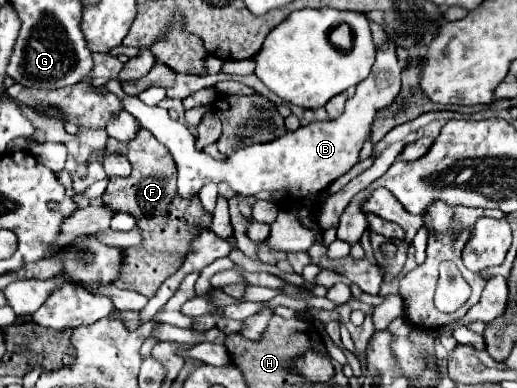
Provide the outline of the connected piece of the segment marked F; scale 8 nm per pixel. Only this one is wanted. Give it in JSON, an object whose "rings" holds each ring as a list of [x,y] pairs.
{"rings":[[[139,128],[137,136],[133,140],[121,142],[115,138],[107,138],[107,144],[103,150],[95,150],[95,158],[105,158],[109,154],[121,154],[125,156],[133,172],[125,178],[109,178],[109,186],[103,192],[103,202],[109,204],[115,210],[127,212],[137,218],[137,226],[141,228],[145,240],[141,246],[125,248],[125,262],[123,272],[115,280],[117,288],[137,290],[145,296],[155,296],[159,286],[175,274],[181,264],[185,262],[185,256],[197,238],[197,234],[211,226],[213,216],[203,210],[203,204],[199,198],[183,200],[177,194],[177,166],[171,156],[171,152],[151,136],[145,128]]]}

